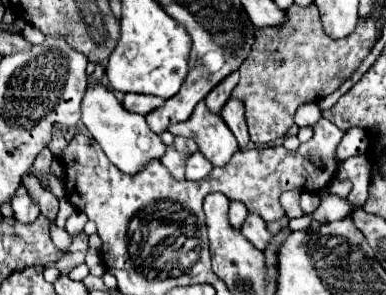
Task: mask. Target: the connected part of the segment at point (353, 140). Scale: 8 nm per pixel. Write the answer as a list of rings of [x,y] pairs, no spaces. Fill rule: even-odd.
[[[349,129],[337,147],[337,159],[345,161],[347,157],[367,151],[367,133],[363,129]]]

